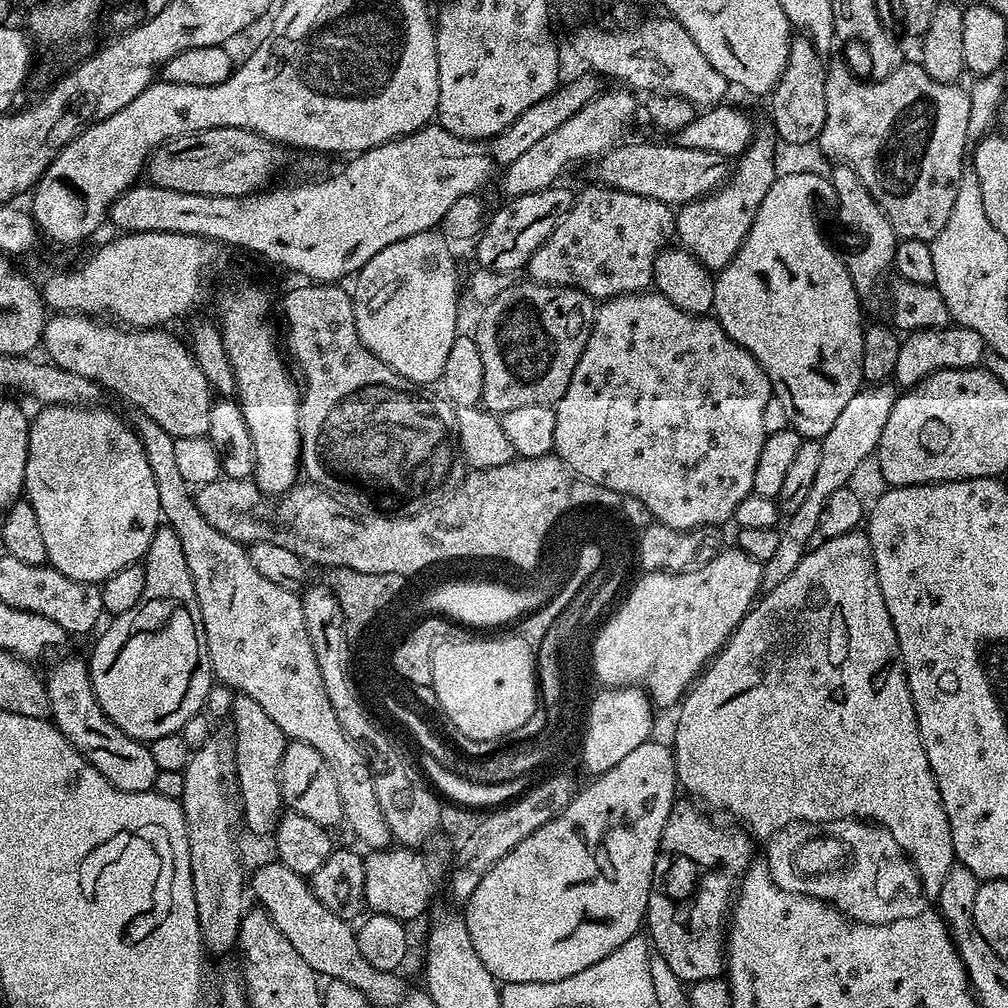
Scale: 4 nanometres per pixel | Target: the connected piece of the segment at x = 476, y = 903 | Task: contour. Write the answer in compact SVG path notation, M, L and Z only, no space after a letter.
M649 742L638 746L638 750L630 750L618 766L606 770L602 775L587 781L582 790L577 791L572 800L565 806L554 819L546 822L546 826L538 826L530 838L522 838L506 858L502 858L494 865L478 882L478 888L466 901L466 907L462 915L466 926L470 930L470 942L474 942L474 950L478 950L478 958L482 958L482 966L490 970L492 977L504 984L521 984L522 982L558 982L562 978L570 978L570 974L578 974L578 970L586 970L586 966L594 966L594 962L602 962L626 938L637 935L641 931L648 914L648 901L646 893L652 885L652 873L654 872L654 854L660 845L660 829L666 826L666 818L672 812L672 805L677 803L678 781L676 779L676 760L672 757L672 749L667 743L655 744Z

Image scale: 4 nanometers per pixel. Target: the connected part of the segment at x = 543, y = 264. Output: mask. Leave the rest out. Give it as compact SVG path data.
M595 187L573 199L572 209L556 223L550 238L528 257L526 272L535 283L577 288L596 302L651 289L656 256L676 231L673 209L642 194Z

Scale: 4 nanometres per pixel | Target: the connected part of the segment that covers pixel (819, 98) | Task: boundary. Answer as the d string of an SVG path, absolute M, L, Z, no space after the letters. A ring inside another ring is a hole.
M800 34L793 39L788 47L788 61L784 67L783 74L780 75L780 81L770 93L772 99L772 124L776 127L775 135L781 141L785 140L788 144L808 144L819 141L820 132L826 122L826 64L823 64L822 53L812 45L807 36Z

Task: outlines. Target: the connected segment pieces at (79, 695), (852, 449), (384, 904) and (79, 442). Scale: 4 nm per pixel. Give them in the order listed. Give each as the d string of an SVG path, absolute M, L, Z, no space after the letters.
M64 660L61 664L54 665L52 673L47 673L46 683L52 711L50 719L56 725L56 729L71 742L74 750L82 753L104 778L123 792L147 792L155 787L159 768L154 762L151 749L143 741L130 738L110 722L93 692L91 671L85 661L83 663L80 660Z
M892 382L861 387L860 391L854 394L854 398L846 402L846 410L838 414L834 426L830 426L830 430L820 440L822 459L818 465L818 475L814 477L814 483L806 493L802 506L798 506L798 510L794 510L787 517L788 525L786 520L774 558L763 564L765 589L778 586L778 582L786 582L786 578L794 574L798 562L813 543L812 535L815 537L820 531L822 509L826 507L826 502L830 502L830 497L838 490L849 487L851 475L861 464L862 459L873 455L879 448L882 430L886 430L886 418L890 418L890 410L894 410L897 395L897 385Z
M393 846L387 850L372 850L364 856L365 905L377 916L411 922L428 908L440 879L445 879L446 864L429 850Z
M50 404L41 407L37 416L31 417L28 425L28 457L26 458L26 478L24 479L24 496L34 506L34 514L38 518L38 527L42 529L42 538L46 542L48 564L57 568L62 574L74 578L83 584L101 585L110 579L118 570L131 564L140 564L148 552L150 542L156 529L161 527L162 513L158 502L158 486L154 482L154 474L150 470L150 462L146 462L144 444L131 427L116 412L101 406L81 406L79 404Z

